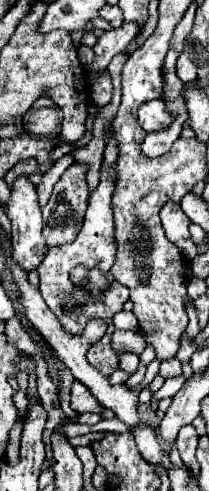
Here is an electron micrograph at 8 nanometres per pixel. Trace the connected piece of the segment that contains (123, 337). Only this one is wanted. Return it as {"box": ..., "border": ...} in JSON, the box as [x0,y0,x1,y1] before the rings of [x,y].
{"box":[112,329,144,357],"border":[[[138,329],[136,331],[114,331],[112,333],[112,349],[120,357],[122,353],[136,353],[140,355],[144,351],[144,339],[140,337]]]}

